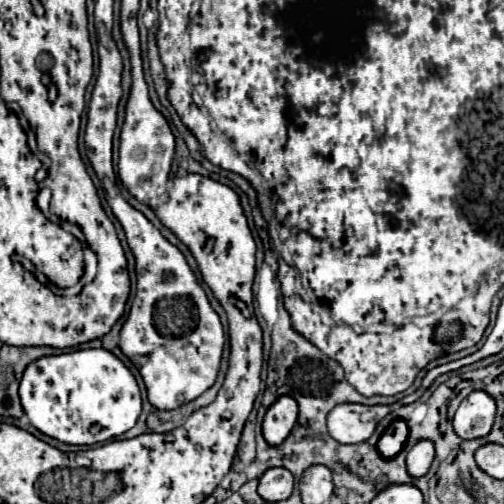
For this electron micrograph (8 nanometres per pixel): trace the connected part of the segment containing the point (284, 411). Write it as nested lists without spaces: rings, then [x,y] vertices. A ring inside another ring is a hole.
[[[281,396],[269,406],[263,420],[263,436],[271,446],[279,446],[297,420],[297,402],[291,396]]]

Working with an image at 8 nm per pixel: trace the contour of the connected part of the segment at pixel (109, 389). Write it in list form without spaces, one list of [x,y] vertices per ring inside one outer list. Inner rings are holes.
[[[87,348],[33,362],[21,380],[21,404],[31,424],[65,444],[97,444],[117,438],[135,426],[141,414],[141,392],[135,376],[109,350]]]

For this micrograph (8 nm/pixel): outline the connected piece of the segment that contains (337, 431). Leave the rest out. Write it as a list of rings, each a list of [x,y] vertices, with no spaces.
[[[337,404],[327,414],[329,436],[339,444],[359,444],[365,442],[377,422],[385,418],[395,404],[391,406],[365,406],[365,404]]]

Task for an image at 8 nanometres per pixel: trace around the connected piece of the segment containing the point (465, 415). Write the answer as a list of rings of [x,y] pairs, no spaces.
[[[483,390],[471,392],[459,404],[457,414],[453,418],[453,426],[455,426],[457,436],[461,436],[465,440],[487,436],[489,430],[493,428],[495,412],[497,412],[495,400],[487,392],[483,392]]]

